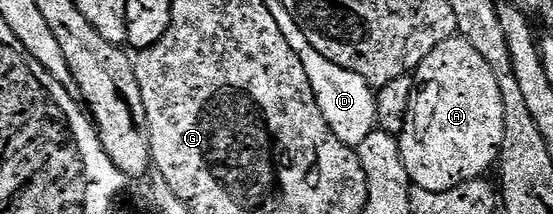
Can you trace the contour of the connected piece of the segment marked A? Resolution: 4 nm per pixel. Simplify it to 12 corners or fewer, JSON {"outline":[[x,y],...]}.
{"outline":[[457,34],[414,73],[398,137],[422,190],[500,159],[502,93]]}

